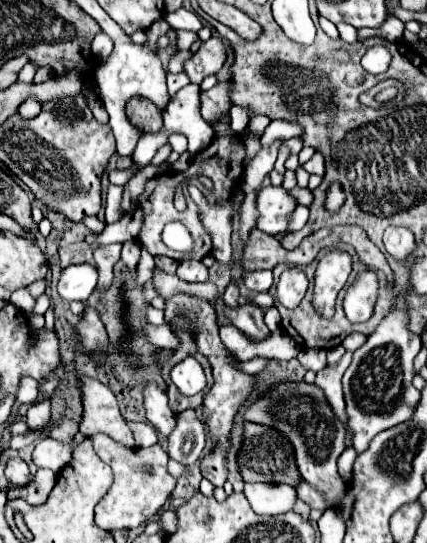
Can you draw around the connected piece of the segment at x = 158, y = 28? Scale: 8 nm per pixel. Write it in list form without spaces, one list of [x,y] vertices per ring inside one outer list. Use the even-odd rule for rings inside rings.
[[[157,18],[157,20],[145,30],[145,34],[147,34],[145,46],[149,46],[153,52],[157,52],[157,38],[163,36],[163,34],[167,34],[169,30],[171,30],[171,26],[165,22],[165,18]]]

